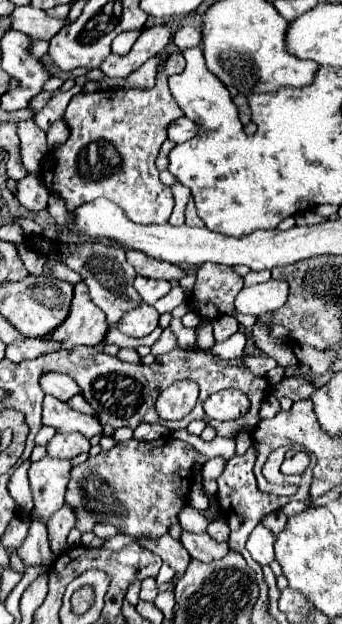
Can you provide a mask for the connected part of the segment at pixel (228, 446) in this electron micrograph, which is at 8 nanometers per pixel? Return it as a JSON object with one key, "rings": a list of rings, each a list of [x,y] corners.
{"rings":[[[183,428],[183,430],[175,430],[171,436],[177,438],[177,440],[187,442],[187,444],[191,444],[191,446],[195,446],[195,448],[197,448],[201,454],[205,454],[207,458],[222,456],[226,460],[229,460],[234,456],[234,438],[215,436],[211,442],[205,442],[201,436],[189,434],[185,428]]]}

